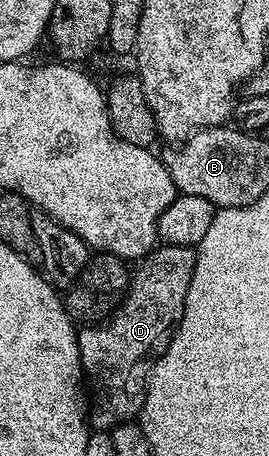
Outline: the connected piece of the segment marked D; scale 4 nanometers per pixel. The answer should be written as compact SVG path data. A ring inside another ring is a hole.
M161 244L143 258L141 265L144 266L137 273L135 270L128 293L115 312L103 323L92 328L81 328L78 333L80 362L91 385L90 425L93 430L111 431L124 421L139 418L140 410L144 408L144 390L148 384L148 374L172 342L176 326L184 314L186 291L190 291L190 279L196 266L196 249L186 245Z

